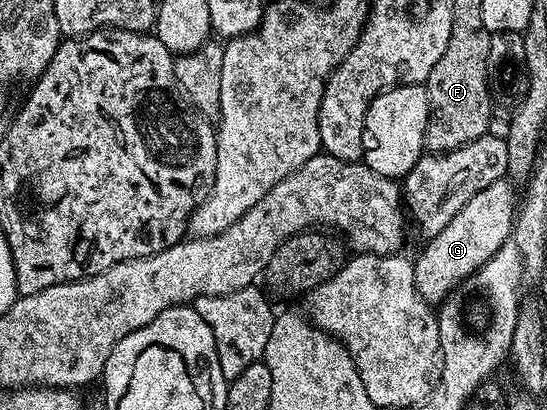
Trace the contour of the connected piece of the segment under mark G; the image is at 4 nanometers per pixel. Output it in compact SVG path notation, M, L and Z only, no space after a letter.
M503 178L492 182L492 186L484 186L476 198L469 200L458 211L456 218L440 230L440 234L429 237L425 241L419 256L413 257L416 290L426 299L427 304L438 306L446 297L474 273L481 264L488 262L514 229L516 215L515 185L509 179Z

